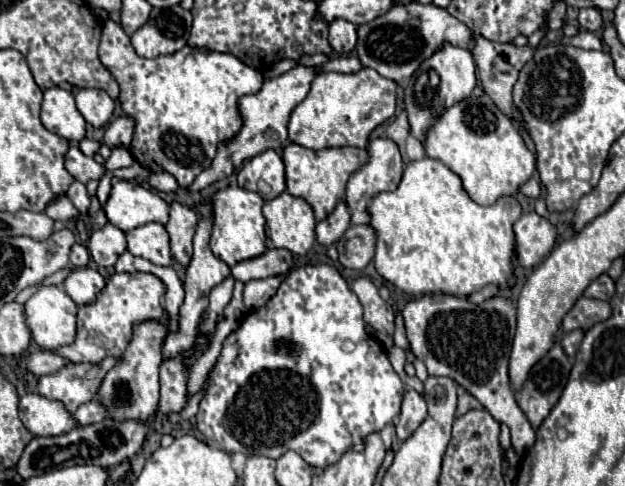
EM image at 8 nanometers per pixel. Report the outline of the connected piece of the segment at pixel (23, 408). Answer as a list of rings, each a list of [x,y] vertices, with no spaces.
[[[25,394],[19,402],[19,416],[33,436],[59,436],[77,426],[75,420],[71,420],[73,414],[67,412],[67,408],[59,400],[49,400],[41,394]]]

